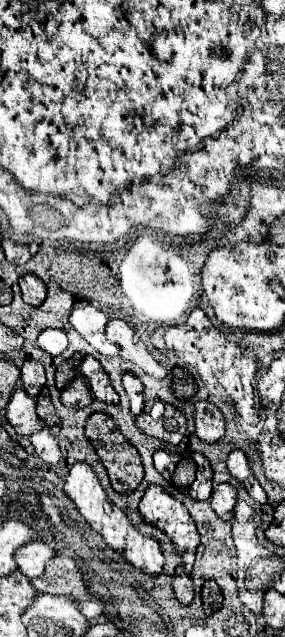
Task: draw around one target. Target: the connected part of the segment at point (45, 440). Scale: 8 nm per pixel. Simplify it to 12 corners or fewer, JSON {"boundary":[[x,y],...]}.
{"boundary":[[49,432],[31,436],[31,444],[45,464],[57,464],[61,452]]}

